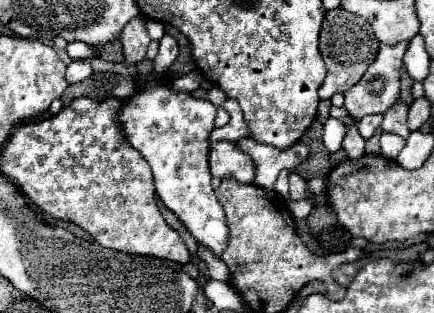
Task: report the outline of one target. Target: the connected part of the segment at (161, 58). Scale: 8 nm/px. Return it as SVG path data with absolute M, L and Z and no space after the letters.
M166 34L166 36L160 40L160 50L158 50L156 58L154 58L154 71L158 74L168 71L176 60L178 53L178 42L176 42L170 34Z

